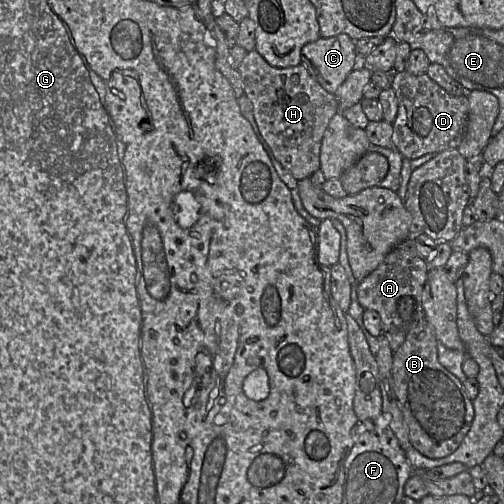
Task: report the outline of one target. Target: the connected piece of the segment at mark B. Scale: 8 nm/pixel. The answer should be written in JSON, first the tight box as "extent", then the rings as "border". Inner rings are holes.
{"extent":[392,318,474,459],"border":[[[426,318],[406,333],[403,344],[393,354],[392,377],[395,393],[409,431],[412,446],[424,456],[438,459],[452,454],[461,445],[474,419],[474,406],[463,383],[438,361],[438,340]]]}

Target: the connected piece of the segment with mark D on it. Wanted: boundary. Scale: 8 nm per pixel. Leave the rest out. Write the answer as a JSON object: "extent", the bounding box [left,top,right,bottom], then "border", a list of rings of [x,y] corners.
{"extent":[391,72,469,160],"border":[[[393,72],[391,87],[398,102],[393,122],[393,145],[403,158],[414,160],[429,153],[457,149],[466,131],[469,101],[466,96],[451,96],[427,74]]]}

